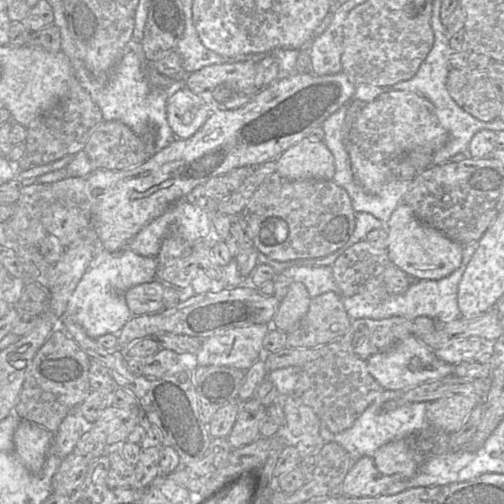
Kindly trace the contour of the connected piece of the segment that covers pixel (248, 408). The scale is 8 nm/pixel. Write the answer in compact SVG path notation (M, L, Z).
M257 399L241 402L235 424L227 437L230 446L247 446L261 437L260 427L266 418L266 407Z

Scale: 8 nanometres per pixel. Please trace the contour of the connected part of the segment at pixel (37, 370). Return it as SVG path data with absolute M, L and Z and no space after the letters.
M57 327L35 354L13 413L21 420L56 433L67 414L80 406L92 392L89 382L90 360L66 331Z

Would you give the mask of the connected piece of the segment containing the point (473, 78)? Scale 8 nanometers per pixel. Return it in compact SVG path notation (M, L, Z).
M452 68L446 87L457 105L476 119L483 122L499 119L503 101L487 71Z

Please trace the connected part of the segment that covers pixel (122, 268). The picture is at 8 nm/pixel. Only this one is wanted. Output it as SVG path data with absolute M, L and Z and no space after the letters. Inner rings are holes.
M99 248L68 302L65 316L80 325L86 334L97 339L106 334L119 334L134 317L125 299L130 288L156 280L157 257L142 256L130 248L110 252Z

